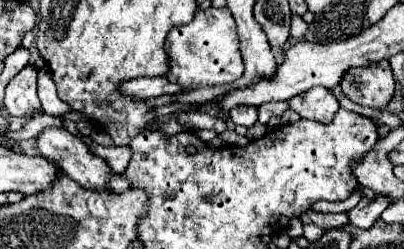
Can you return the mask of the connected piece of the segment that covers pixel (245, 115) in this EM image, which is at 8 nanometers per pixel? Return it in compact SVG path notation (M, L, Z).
M237 107L233 111L229 111L229 117L235 125L245 125L251 127L257 121L257 107Z

